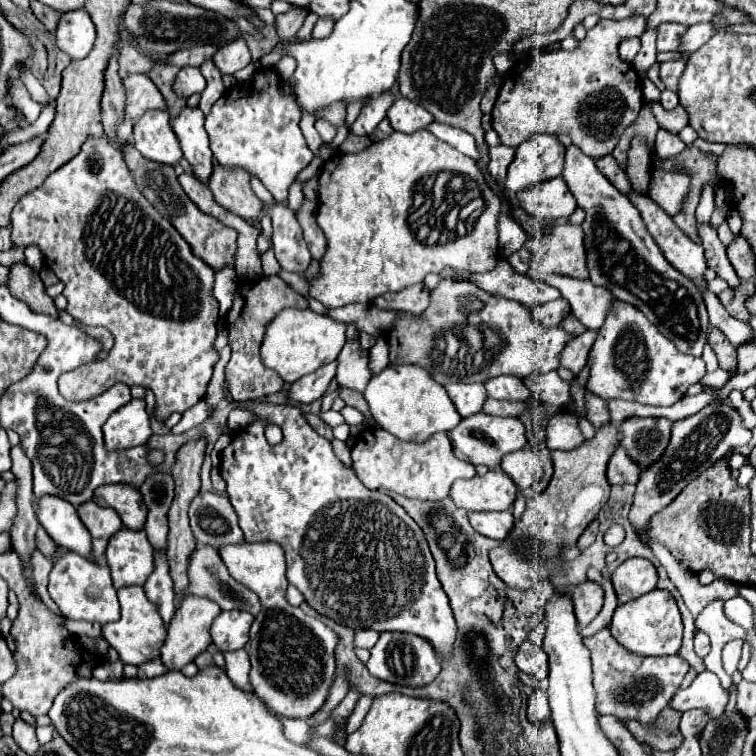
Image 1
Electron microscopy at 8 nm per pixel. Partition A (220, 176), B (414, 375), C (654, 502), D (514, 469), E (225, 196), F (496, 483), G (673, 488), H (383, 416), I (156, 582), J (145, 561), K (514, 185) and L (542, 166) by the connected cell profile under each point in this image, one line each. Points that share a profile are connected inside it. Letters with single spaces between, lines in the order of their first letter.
A E
B H
C G
D
F
I
J
K L

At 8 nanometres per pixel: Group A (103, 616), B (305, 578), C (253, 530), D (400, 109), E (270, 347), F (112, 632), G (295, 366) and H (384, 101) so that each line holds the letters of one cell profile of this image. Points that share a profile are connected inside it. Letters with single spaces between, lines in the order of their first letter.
A
B C
D
E G
F
H

